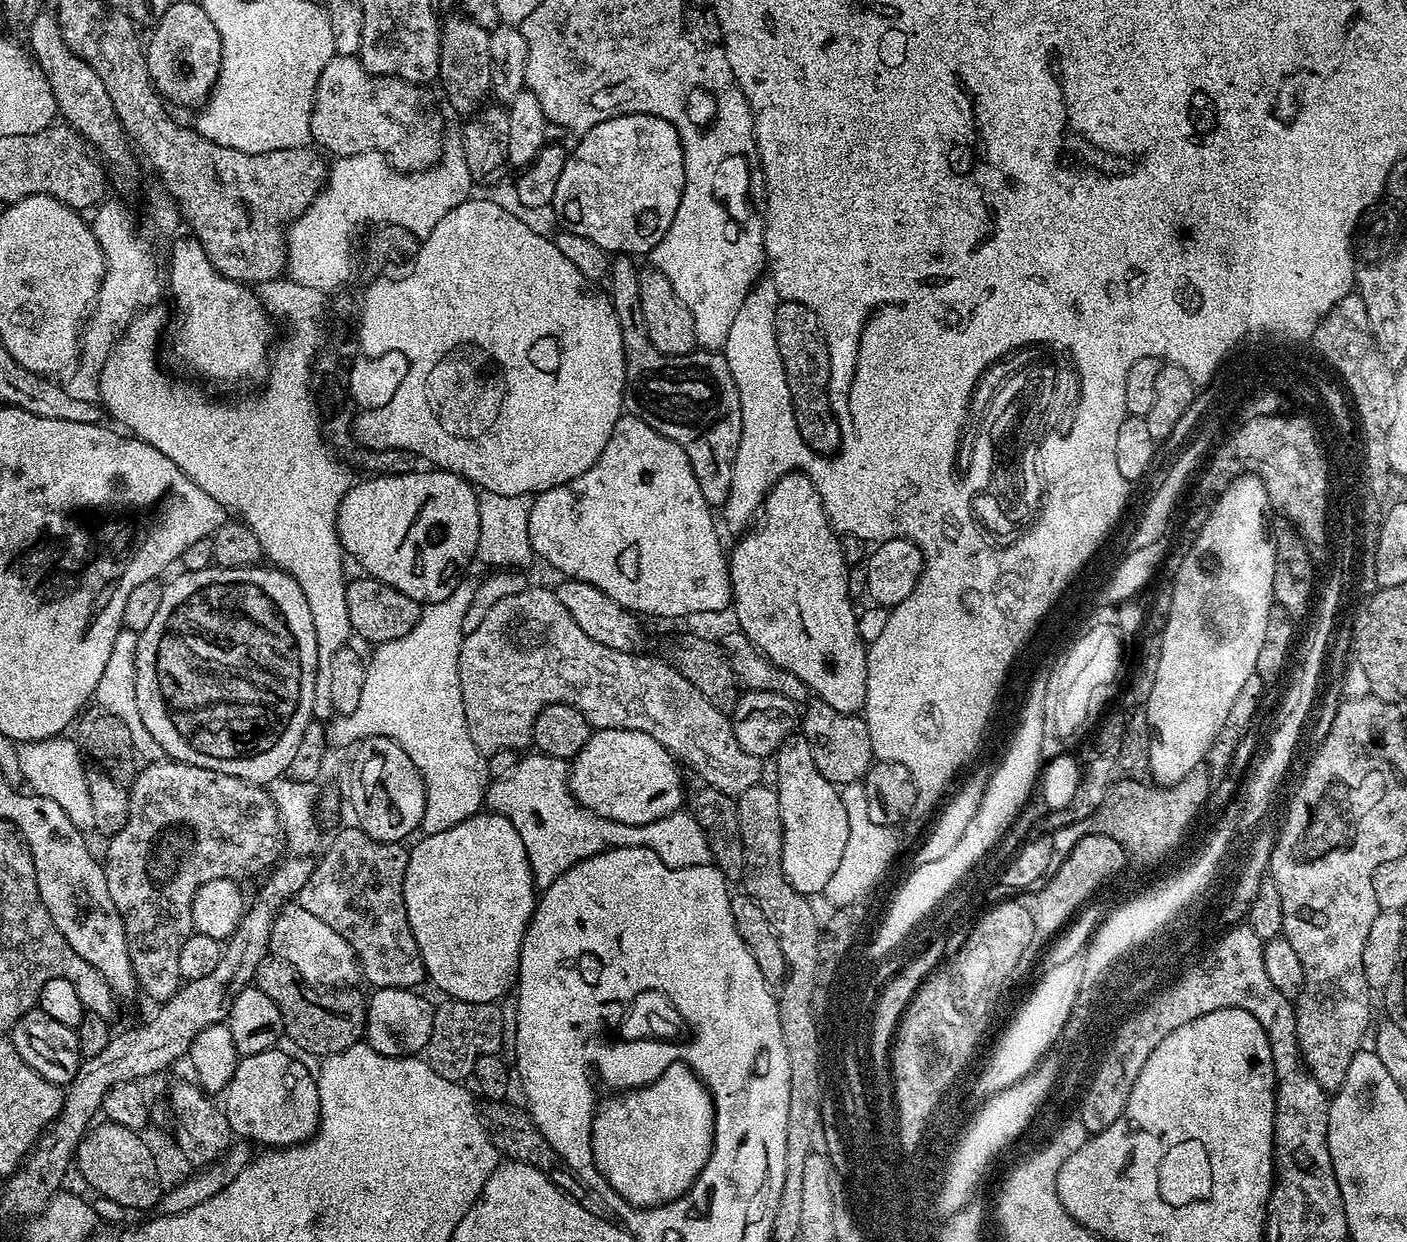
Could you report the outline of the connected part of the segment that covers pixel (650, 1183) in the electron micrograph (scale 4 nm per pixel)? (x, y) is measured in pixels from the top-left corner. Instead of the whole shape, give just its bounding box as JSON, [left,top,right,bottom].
[592,1062,716,1210]

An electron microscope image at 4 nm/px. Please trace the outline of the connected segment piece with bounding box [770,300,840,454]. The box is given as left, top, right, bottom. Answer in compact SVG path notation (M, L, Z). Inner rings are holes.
M780 300L772 316L770 331L776 336L778 354L790 386L790 402L794 406L792 421L802 434L802 442L817 454L835 454L840 450L840 427L828 397L830 354L818 314L796 300Z

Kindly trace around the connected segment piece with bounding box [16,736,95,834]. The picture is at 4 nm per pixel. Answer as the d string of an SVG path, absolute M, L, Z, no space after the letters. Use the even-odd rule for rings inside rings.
M59 736L59 737L52 737L50 739L44 739L44 740L38 740L38 741L23 741L18 747L17 747L17 754L18 754L18 764L19 764L19 770L21 774L21 779L24 782L28 782L29 788L35 795L42 796L46 798L51 798L58 804L58 806L61 806L62 810L66 811L67 817L70 818L72 822L74 822L77 829L79 829L81 832L88 834L91 833L95 829L95 820L94 820L94 813L92 809L92 801L90 800L90 792L89 792L89 784L87 779L87 773L86 768L83 768L82 762L84 763L79 745L73 740L73 739L66 739L66 736Z

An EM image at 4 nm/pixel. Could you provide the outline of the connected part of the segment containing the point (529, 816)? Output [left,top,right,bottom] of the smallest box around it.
[486,750,711,889]

